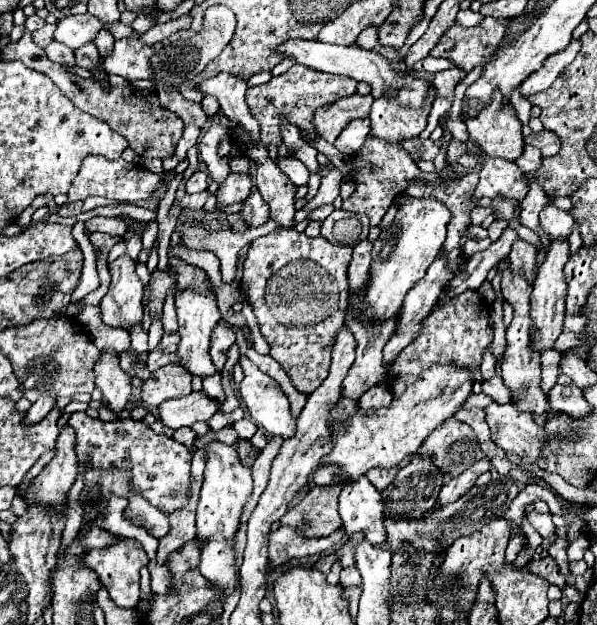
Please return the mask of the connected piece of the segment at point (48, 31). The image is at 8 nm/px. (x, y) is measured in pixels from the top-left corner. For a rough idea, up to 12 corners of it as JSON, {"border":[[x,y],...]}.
{"border":[[56,24],[32,32],[32,38],[40,48],[54,40]]}

